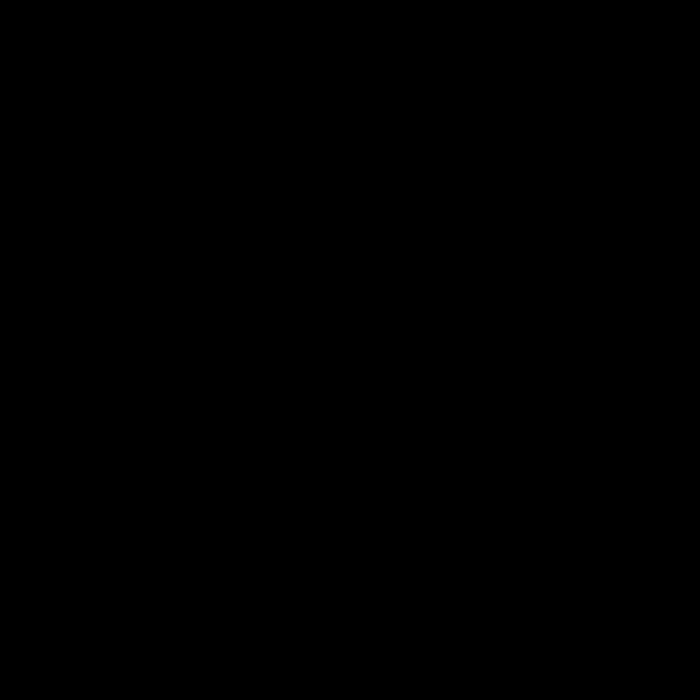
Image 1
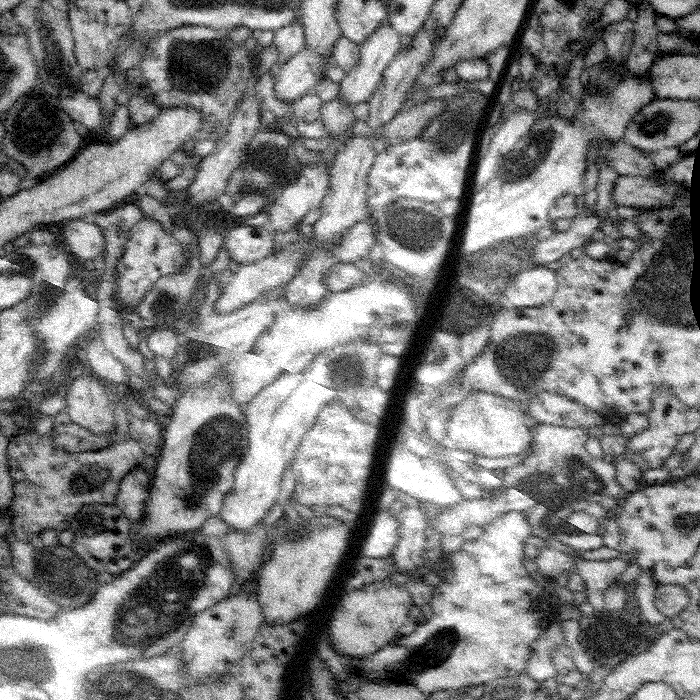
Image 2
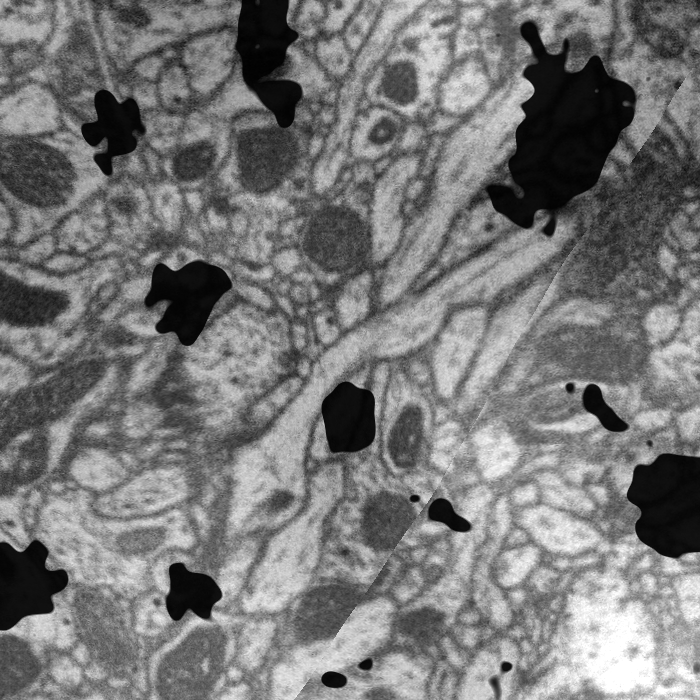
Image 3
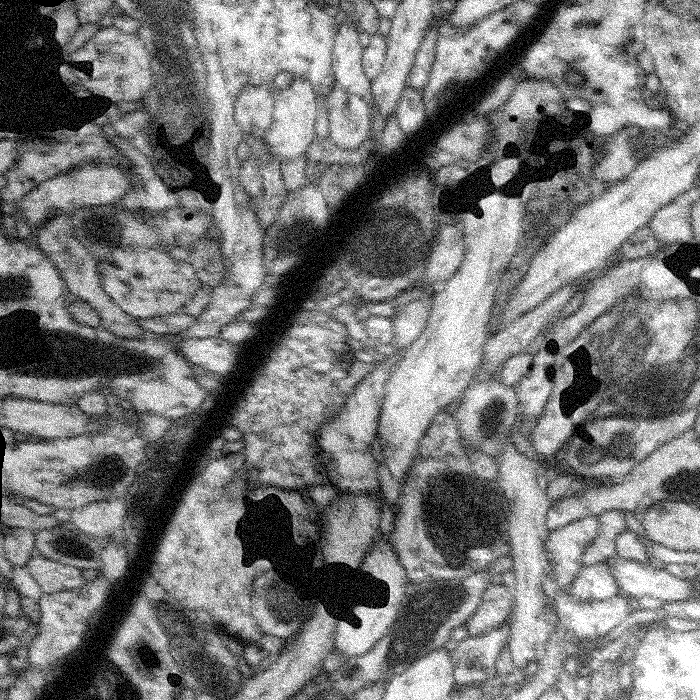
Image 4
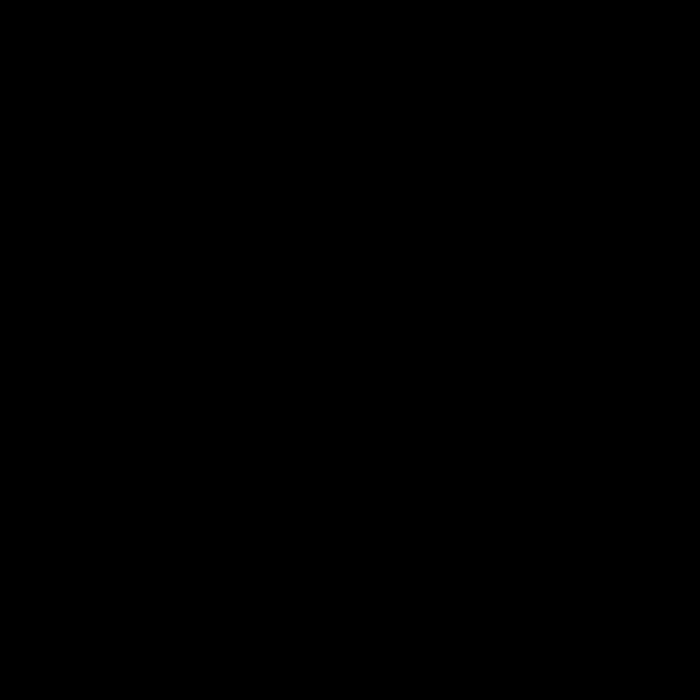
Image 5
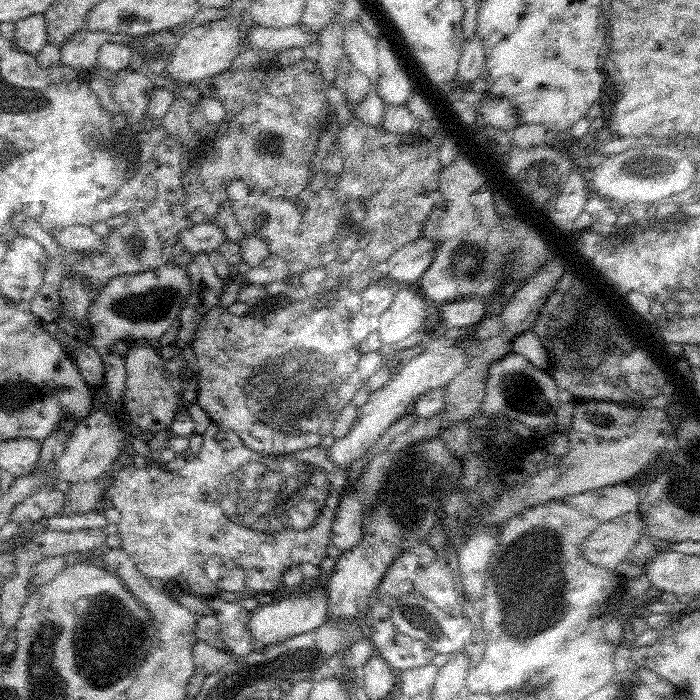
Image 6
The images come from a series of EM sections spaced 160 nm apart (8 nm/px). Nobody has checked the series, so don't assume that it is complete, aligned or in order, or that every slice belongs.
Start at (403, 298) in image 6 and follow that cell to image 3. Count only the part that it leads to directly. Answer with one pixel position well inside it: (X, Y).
(354, 303)

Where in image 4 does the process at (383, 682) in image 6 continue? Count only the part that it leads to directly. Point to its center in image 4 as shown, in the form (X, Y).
(475, 659)

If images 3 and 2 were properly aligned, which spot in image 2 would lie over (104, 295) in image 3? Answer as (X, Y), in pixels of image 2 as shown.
(21, 201)

